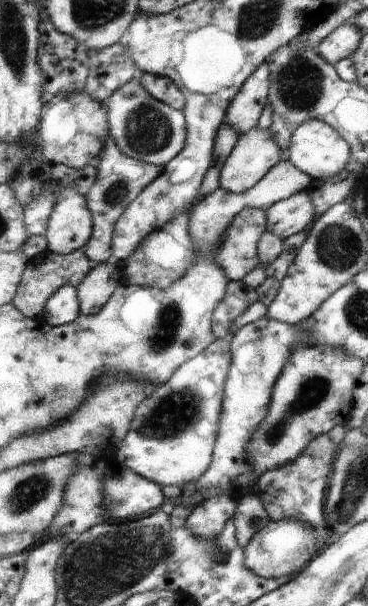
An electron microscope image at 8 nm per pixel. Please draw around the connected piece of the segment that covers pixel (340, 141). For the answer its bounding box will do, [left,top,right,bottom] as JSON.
[288,120,351,180]

